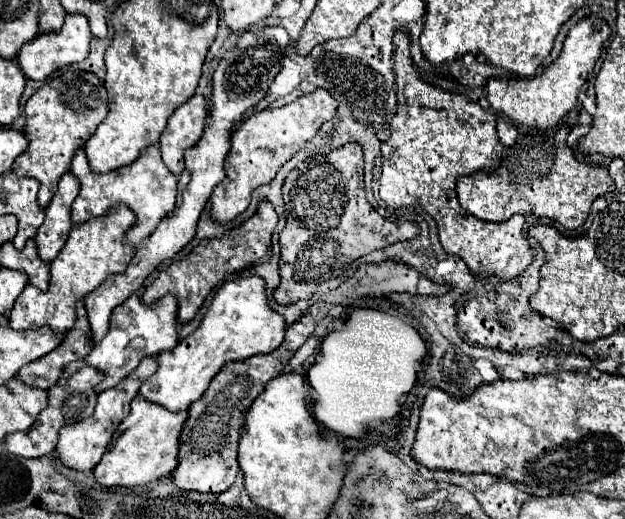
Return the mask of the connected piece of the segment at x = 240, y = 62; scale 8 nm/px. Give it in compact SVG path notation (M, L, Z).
M253 28L239 36L237 46L225 52L223 60L219 62L215 74L213 74L213 112L211 122L207 122L203 138L199 144L189 148L185 152L185 170L177 182L179 194L177 194L177 206L169 216L165 216L155 232L137 246L133 260L129 262L127 270L123 274L109 276L97 290L93 290L89 296L85 296L85 310L91 324L91 338L93 346L107 334L109 330L109 316L113 308L123 304L133 292L137 292L145 278L165 260L173 258L183 246L191 242L195 236L197 220L207 206L213 188L223 182L225 170L223 160L229 152L229 136L233 126L245 116L245 112L253 106L257 106L263 96L267 94L267 88L271 86L275 74L281 70L281 60L285 58L285 50L289 44L289 34L285 28Z

